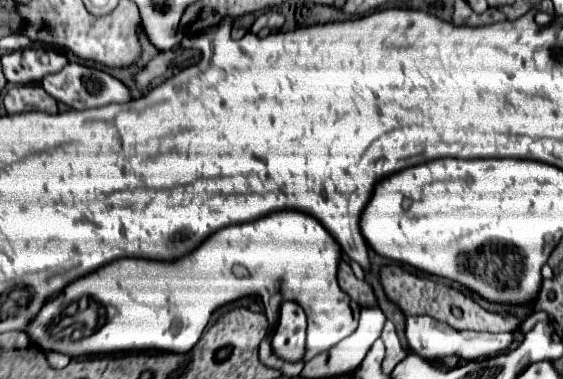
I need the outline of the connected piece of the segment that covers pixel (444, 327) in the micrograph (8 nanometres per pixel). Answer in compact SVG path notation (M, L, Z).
M419 315L419 317L405 317L405 339L413 353L421 355L423 359L443 359L449 355L457 355L461 359L479 359L491 357L507 351L511 337L507 333L477 333L477 331L457 331L447 323L441 323L433 317Z

